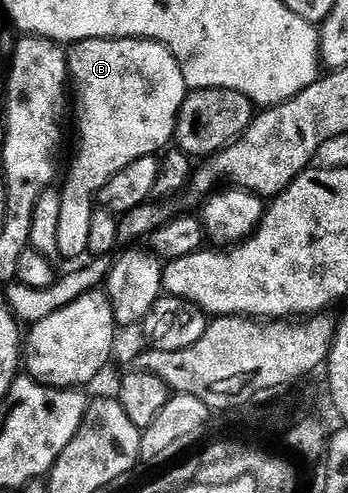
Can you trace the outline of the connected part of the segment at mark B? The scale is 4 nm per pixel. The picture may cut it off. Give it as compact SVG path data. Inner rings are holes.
M88 39L87 41L75 41L69 46L66 59L66 68L68 70L68 85L72 90L72 125L78 132L78 146L74 149L74 158L70 161L70 170L65 170L64 181L66 177L66 186L61 186L62 202L60 203L60 224L56 234L56 243L58 244L58 257L82 257L87 256L88 249L88 231L91 230L93 213L96 209L96 195L101 191L106 183L118 172L123 171L124 167L135 163L138 159L144 159L145 156L155 156L161 154L173 142L174 128L180 107L184 103L188 92L184 83L184 75L176 63L176 59L163 45L157 41L144 41L141 39Z

